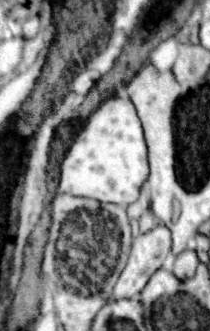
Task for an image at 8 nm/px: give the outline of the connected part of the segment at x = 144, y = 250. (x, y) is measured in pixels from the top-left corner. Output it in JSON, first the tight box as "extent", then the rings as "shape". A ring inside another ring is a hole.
{"extent":[114,225,170,299],"shape":[[[164,225],[134,237],[128,263],[114,285],[114,299],[138,297],[148,279],[164,265],[166,257],[170,255],[170,245],[170,231]]]}

